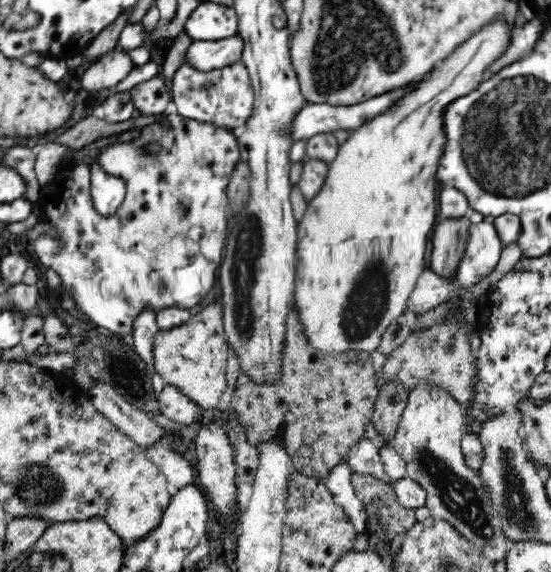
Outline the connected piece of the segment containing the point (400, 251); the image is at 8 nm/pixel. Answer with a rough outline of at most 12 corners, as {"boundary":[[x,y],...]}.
{"boundary":[[495,16],[350,131],[298,223],[293,301],[325,354],[378,350],[440,219],[450,104]]}

